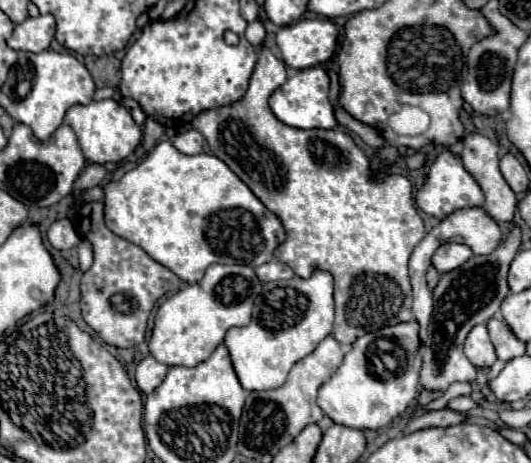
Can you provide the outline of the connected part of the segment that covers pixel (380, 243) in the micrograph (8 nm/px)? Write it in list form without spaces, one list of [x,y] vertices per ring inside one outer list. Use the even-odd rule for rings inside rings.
[[[262,46],[246,94],[238,102],[220,106],[218,110],[204,110],[190,124],[206,138],[212,152],[224,160],[260,202],[280,218],[286,230],[286,240],[274,250],[276,260],[286,262],[298,276],[310,276],[314,270],[326,270],[334,276],[334,338],[342,344],[352,344],[358,336],[370,330],[400,322],[398,312],[402,298],[410,294],[408,258],[414,246],[426,236],[426,230],[414,208],[410,180],[398,174],[384,176],[372,172],[368,156],[346,132],[294,130],[274,118],[268,98],[282,86],[282,82],[286,82],[286,78],[288,72],[284,62],[278,60],[270,48]],[[372,174],[376,176],[374,182],[370,180]]]

